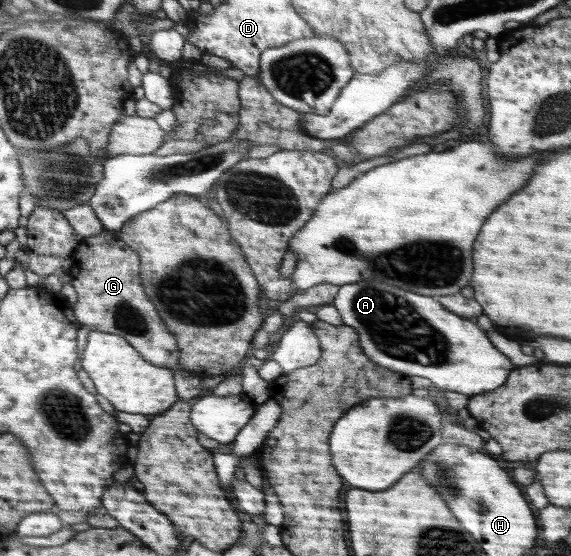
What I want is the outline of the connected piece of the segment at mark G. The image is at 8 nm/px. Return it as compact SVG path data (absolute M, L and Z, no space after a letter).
M103 230L100 234L82 239L68 259L71 262L68 270L71 278L70 284L77 292L77 301L72 310L74 316L77 316L83 325L86 324L91 330L121 336L142 355L144 360L156 366L166 366L172 372L178 371L179 368L184 369L179 361L181 356L176 337L168 330L162 318L158 316L154 303L149 299L142 286L141 264L137 252L124 243L119 235Z

